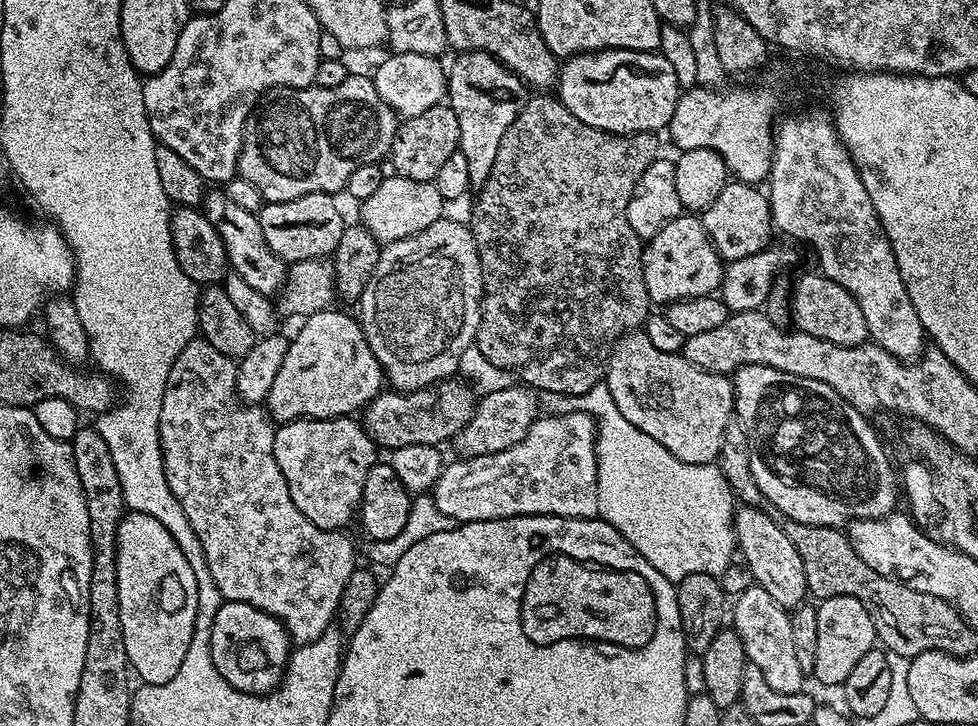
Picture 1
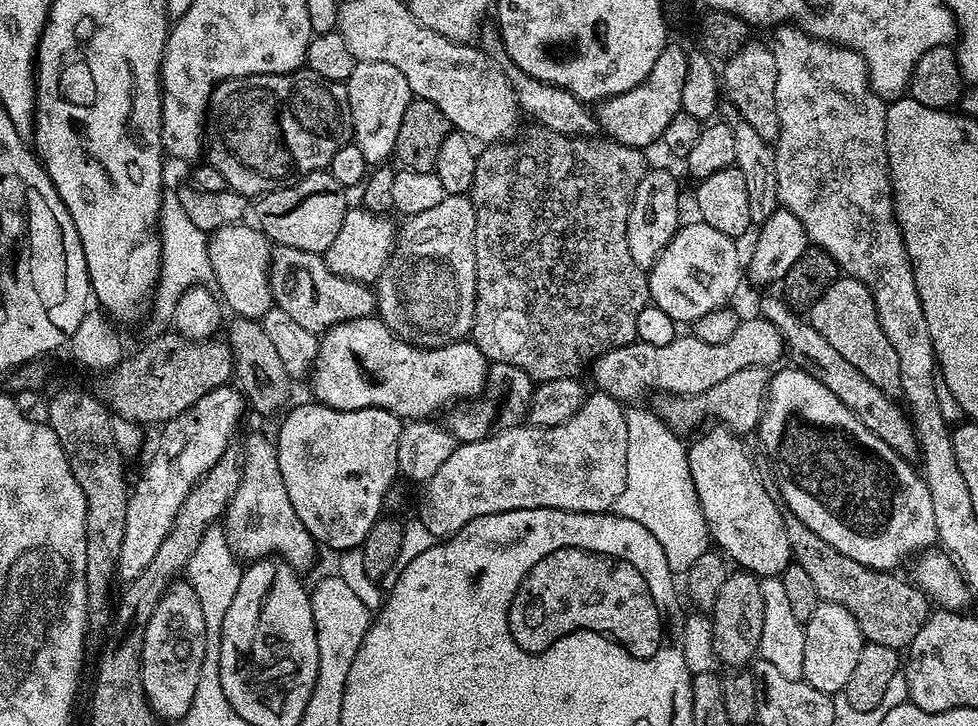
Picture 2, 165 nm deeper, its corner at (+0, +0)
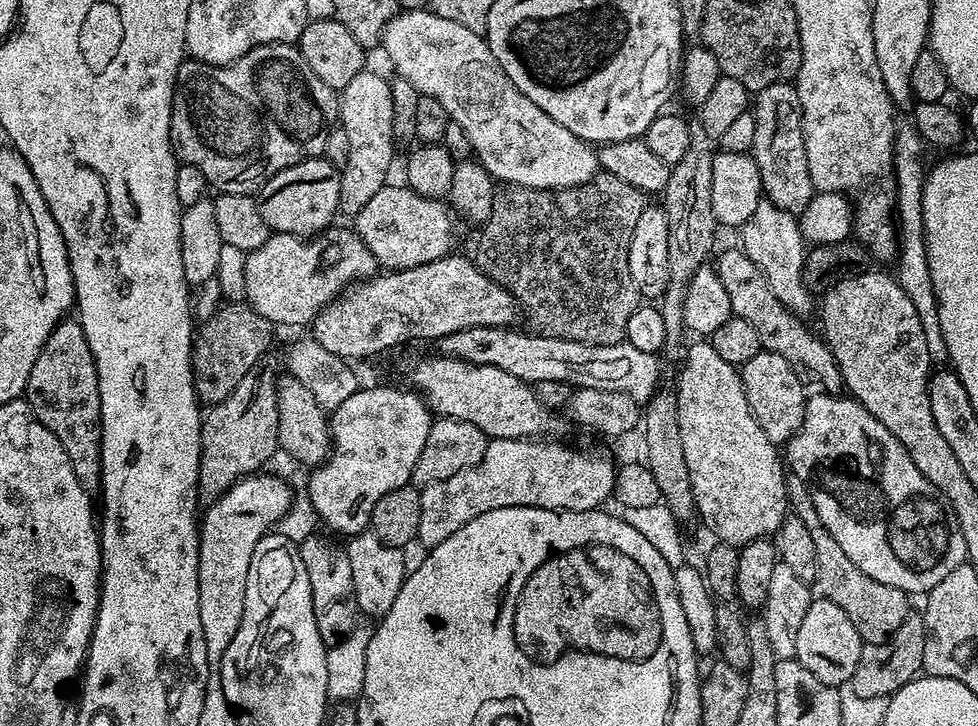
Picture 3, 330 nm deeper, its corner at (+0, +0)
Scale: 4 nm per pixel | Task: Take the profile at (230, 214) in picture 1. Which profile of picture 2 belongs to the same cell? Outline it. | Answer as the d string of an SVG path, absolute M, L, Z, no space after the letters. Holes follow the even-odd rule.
M273 247L268 281L275 307L286 310L286 314L290 314L290 318L294 318L302 330L310 330L313 334L323 334L336 324L371 316L376 312L375 291L367 284L334 274L319 252Z

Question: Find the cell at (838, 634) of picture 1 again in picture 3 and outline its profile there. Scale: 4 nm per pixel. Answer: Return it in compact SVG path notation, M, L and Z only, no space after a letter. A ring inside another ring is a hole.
M816 598L810 610L806 610L802 627L798 630L798 650L794 659L806 666L806 670L810 670L818 682L837 686L851 681L864 645L858 630L854 630L854 622L846 618L846 613L840 607L834 606L834 602L829 600Z

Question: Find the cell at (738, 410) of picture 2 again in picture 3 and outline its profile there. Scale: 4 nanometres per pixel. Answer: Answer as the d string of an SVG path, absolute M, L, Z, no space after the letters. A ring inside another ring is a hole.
M763 350L754 354L754 358L750 358L750 362L742 365L739 373L742 386L746 390L746 402L754 414L758 426L762 426L766 438L770 438L772 444L787 445L794 433L802 426L808 401L806 391L804 392L805 381L802 379L801 373L796 372L794 366L790 366L790 362L786 362L786 358L782 358L782 354Z

